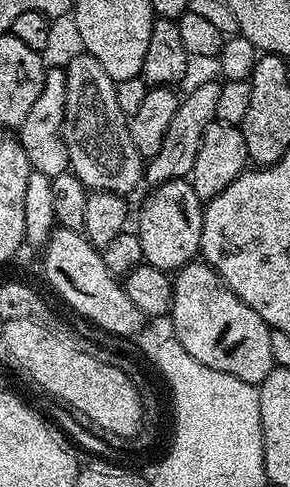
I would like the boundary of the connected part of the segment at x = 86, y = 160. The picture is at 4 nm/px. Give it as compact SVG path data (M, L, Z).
M80 54L70 64L64 65L65 81L65 145L72 172L82 180L86 189L94 192L129 191L143 180L143 158L131 142L127 117L119 110L115 98L114 80L88 54Z

